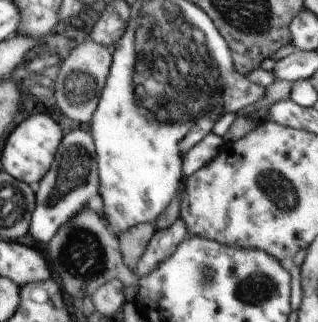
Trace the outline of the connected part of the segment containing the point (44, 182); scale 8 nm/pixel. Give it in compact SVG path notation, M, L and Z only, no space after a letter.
M76 129L63 136L55 160L47 174L39 181L35 199L35 210L31 216L29 234L37 242L48 243L67 220L79 214L89 200L99 194L99 168L95 160L96 148L90 131Z

